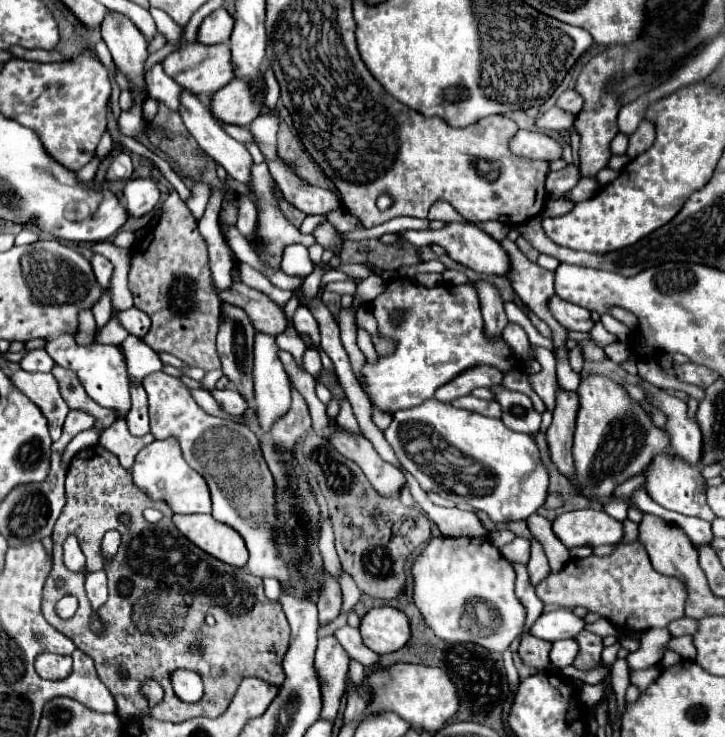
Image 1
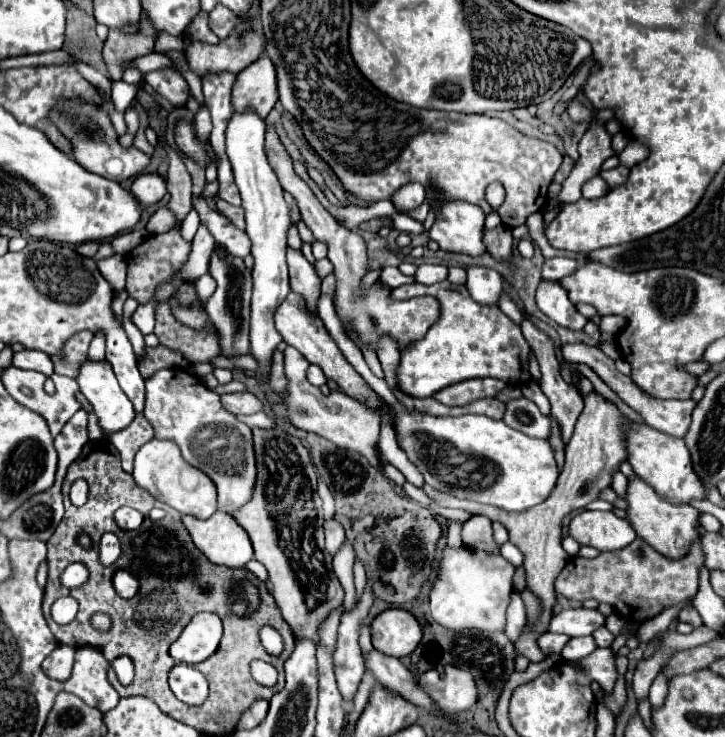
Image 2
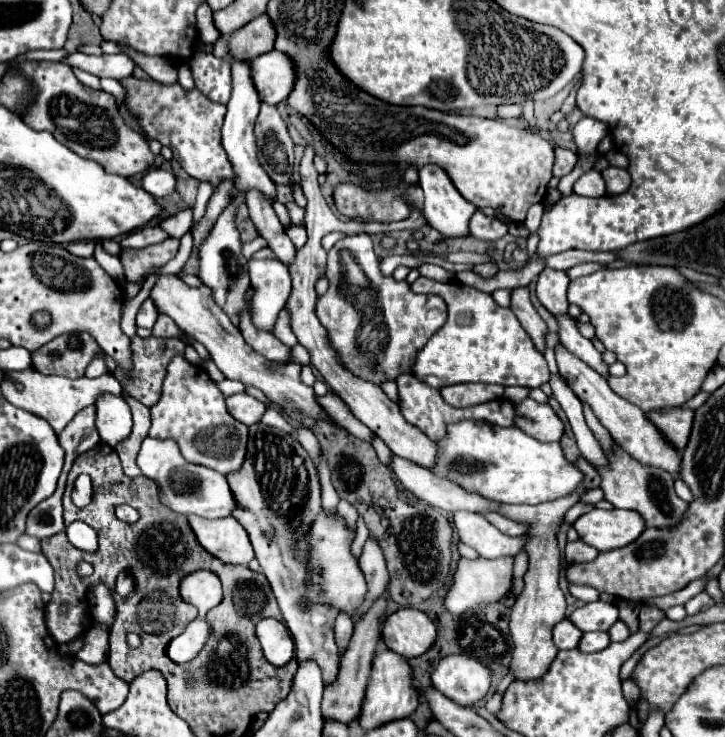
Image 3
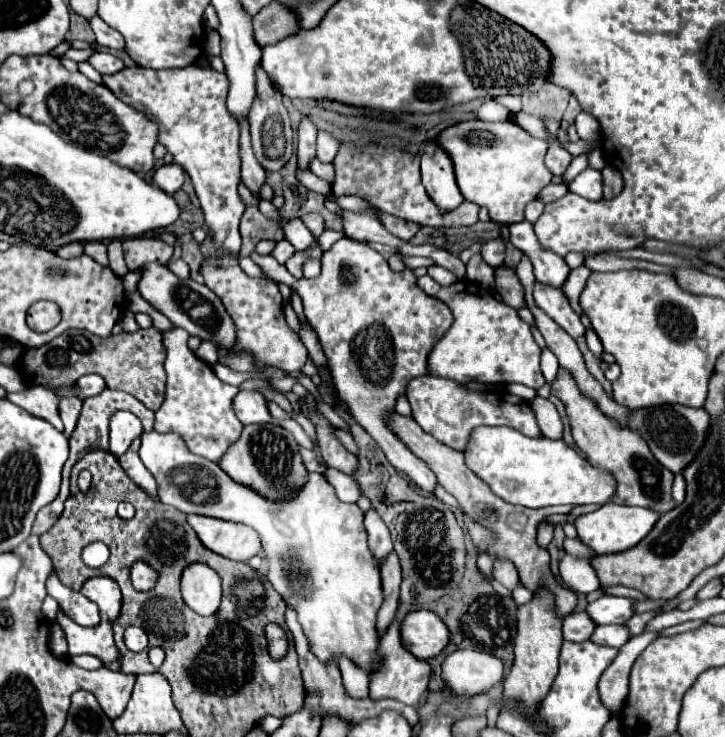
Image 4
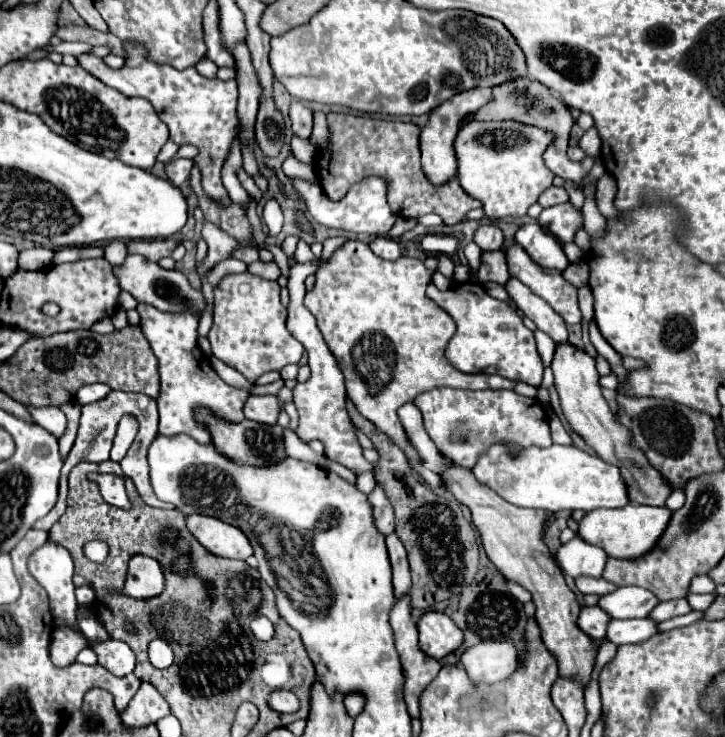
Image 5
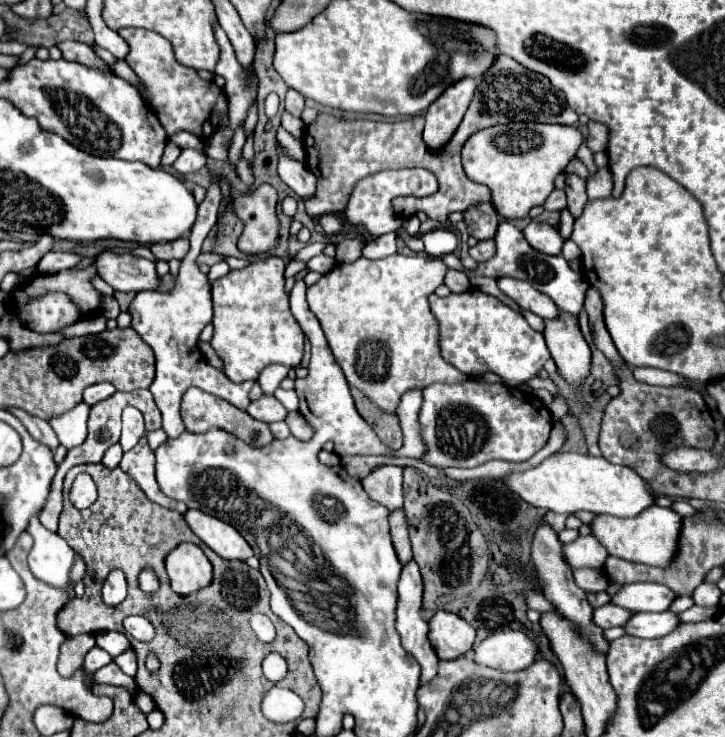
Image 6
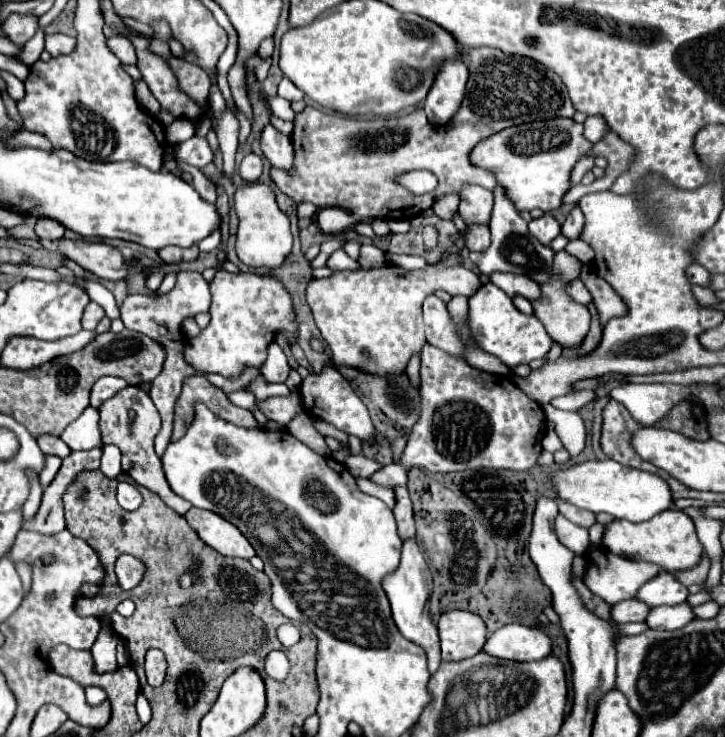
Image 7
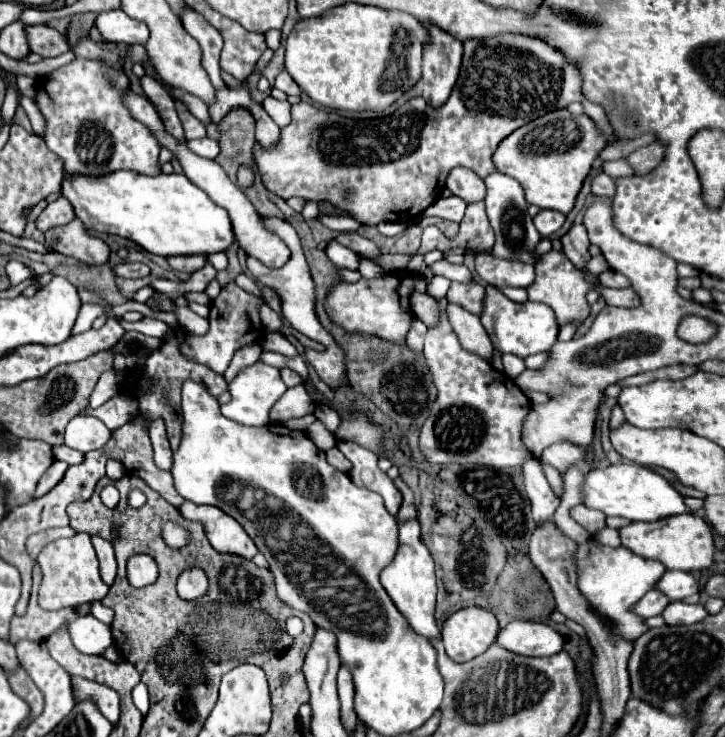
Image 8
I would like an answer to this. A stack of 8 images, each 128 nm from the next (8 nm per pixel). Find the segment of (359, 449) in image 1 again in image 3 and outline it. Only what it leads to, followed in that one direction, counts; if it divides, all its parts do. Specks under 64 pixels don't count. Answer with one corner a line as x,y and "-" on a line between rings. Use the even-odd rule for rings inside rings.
162,274
162,276
158,276
154,288
150,290
150,300
154,302
156,310
160,314
170,316
182,332
190,334
200,344
204,344
204,348
210,352
210,358
214,360
214,364
228,380
240,380
246,386
260,388
274,404
282,406
288,412
288,416
294,424
302,424
304,416
314,416
318,420
324,418
322,408
318,406
318,402
314,398
314,390
300,382
300,366
270,362
262,354
254,352
246,342
240,342
240,340
244,340
240,330
230,322
228,314
214,302
212,290
208,286
202,284
198,288
192,288
192,286
184,284
178,276

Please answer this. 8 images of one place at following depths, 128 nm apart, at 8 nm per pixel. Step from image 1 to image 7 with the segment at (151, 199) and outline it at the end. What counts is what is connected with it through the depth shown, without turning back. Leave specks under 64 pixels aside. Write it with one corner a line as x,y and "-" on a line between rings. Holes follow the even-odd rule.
192,136
184,142
180,142
178,146
178,158
182,162
188,162
196,168
204,168
208,162
212,162
214,154
206,142
206,138
200,138
200,136

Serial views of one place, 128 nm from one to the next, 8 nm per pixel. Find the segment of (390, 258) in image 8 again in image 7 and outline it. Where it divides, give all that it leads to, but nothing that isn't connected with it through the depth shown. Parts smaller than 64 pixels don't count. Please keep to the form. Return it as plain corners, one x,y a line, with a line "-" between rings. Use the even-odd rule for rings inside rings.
468,224
466,232
458,232
470,252
484,252
490,246
490,230
486,224
-
424,226
424,240
422,240
422,246
424,246
424,250
428,252
428,250
434,250
436,246
438,246
438,230
436,230
436,226

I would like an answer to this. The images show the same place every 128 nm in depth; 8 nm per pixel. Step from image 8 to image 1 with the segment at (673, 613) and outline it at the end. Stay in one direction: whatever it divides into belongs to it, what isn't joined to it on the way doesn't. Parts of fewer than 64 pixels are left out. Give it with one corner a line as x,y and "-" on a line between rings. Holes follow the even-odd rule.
558,640
558,642
554,642
554,650
550,652
550,662
558,668
564,668
574,662
576,654
578,654
578,642

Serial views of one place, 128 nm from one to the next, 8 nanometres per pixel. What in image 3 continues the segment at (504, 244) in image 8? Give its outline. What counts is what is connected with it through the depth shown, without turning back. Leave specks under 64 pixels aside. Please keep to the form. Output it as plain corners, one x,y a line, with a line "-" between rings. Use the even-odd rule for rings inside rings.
558,314
554,316
558,322
558,336
560,342
578,358
582,358
586,364
590,364
598,374
602,374
604,378
608,378
608,366
602,360
602,354
592,346
592,342
588,338
584,338
578,332
578,322
574,322
576,318
568,316
568,314

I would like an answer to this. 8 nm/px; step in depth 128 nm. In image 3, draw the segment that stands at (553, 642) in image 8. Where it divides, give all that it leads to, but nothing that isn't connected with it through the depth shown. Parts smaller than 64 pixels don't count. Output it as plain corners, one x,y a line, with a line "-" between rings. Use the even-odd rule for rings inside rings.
464,654
442,658
432,674
434,688
460,706
476,704
482,700
490,690
490,682
490,668

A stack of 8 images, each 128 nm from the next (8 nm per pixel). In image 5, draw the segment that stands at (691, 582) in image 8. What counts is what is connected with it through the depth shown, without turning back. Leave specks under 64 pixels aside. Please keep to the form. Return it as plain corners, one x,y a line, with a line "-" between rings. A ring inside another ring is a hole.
622,586
600,598
600,606
612,618
646,618
660,600
640,586

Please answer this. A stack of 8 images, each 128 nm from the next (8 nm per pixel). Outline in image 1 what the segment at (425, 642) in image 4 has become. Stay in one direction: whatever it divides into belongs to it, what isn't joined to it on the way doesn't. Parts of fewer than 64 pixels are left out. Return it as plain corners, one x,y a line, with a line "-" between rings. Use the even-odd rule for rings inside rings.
380,606
362,618
360,634
366,646
376,654
390,654
410,640
410,622
404,612
392,606

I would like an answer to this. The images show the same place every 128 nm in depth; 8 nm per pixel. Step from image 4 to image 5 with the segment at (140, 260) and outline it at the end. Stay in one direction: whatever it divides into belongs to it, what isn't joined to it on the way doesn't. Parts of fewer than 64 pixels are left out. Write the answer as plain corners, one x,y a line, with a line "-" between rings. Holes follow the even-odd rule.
166,238
166,240
146,240
146,242
128,242
128,252
130,254
140,254
152,262
158,262
166,256
172,256
174,248
178,246
178,240

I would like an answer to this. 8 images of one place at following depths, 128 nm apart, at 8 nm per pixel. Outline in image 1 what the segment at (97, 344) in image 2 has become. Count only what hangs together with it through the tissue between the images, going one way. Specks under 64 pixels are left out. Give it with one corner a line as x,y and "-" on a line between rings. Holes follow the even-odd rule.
108,292
102,296
102,302
98,302
98,304
94,306
92,314
94,314
94,318
96,318
96,328
98,328
98,330
104,328
106,322
110,320
110,316
112,316
112,302
110,302
110,294
108,294

